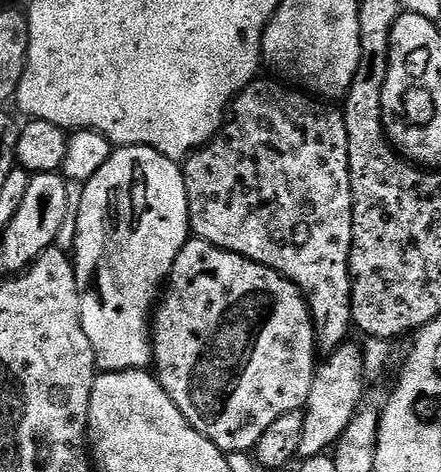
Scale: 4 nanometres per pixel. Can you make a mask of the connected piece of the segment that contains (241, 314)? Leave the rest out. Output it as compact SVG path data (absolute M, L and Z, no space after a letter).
M196 239L186 241L185 246L175 259L173 270L169 272L163 296L156 306L155 316L151 321L151 340L155 376L161 382L166 395L173 400L175 407L179 407L179 411L187 419L187 423L191 427L195 427L195 431L199 431L211 443L215 443L215 447L219 447L221 452L226 455L241 453L244 449L252 450L263 435L263 431L267 431L267 427L271 427L271 423L275 423L275 419L279 419L279 415L298 412L304 406L305 400L309 398L311 383L317 375L319 364L317 334L313 332L313 317L309 313L309 305L305 301L305 296L283 275L279 275L251 259L240 257L231 251Z

